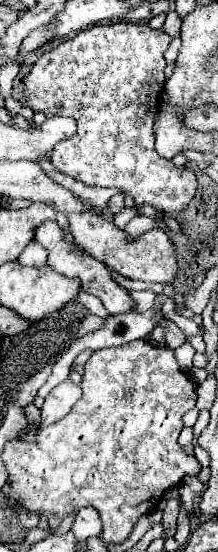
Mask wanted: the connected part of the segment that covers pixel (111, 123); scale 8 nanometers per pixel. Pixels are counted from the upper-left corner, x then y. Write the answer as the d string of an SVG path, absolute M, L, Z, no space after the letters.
M146 22L96 24L96 26L92 26L92 28L86 28L84 32L78 32L74 38L80 40L78 46L76 46L74 40L70 38L70 40L58 44L56 48L44 52L44 54L38 58L38 62L32 66L30 74L26 76L26 102L24 102L26 106L30 106L32 110L38 110L38 112L44 112L48 118L50 118L50 116L72 116L72 118L76 118L76 124L78 124L76 136L66 138L66 142L56 144L56 150L52 152L52 158L50 158L52 164L54 164L54 168L58 168L62 174L66 174L66 176L70 176L70 178L74 178L74 180L86 184L86 186L120 188L124 194L128 194L128 196L134 198L136 208L140 208L140 206L152 206L152 208L158 212L158 216L170 216L170 214L182 212L182 210L188 206L188 202L192 200L194 192L196 192L196 176L194 176L194 172L192 172L190 168L184 168L184 166L176 168L170 160L160 158L160 156L156 154L156 150L154 150L154 132L152 132L152 124L154 124L154 118L156 118L156 114L158 114L160 92L164 90L164 80L166 80L166 78L164 78L164 68L166 68L164 50L168 48L168 44L170 44L172 38L170 38L164 30L152 30L150 24L146 24Z

